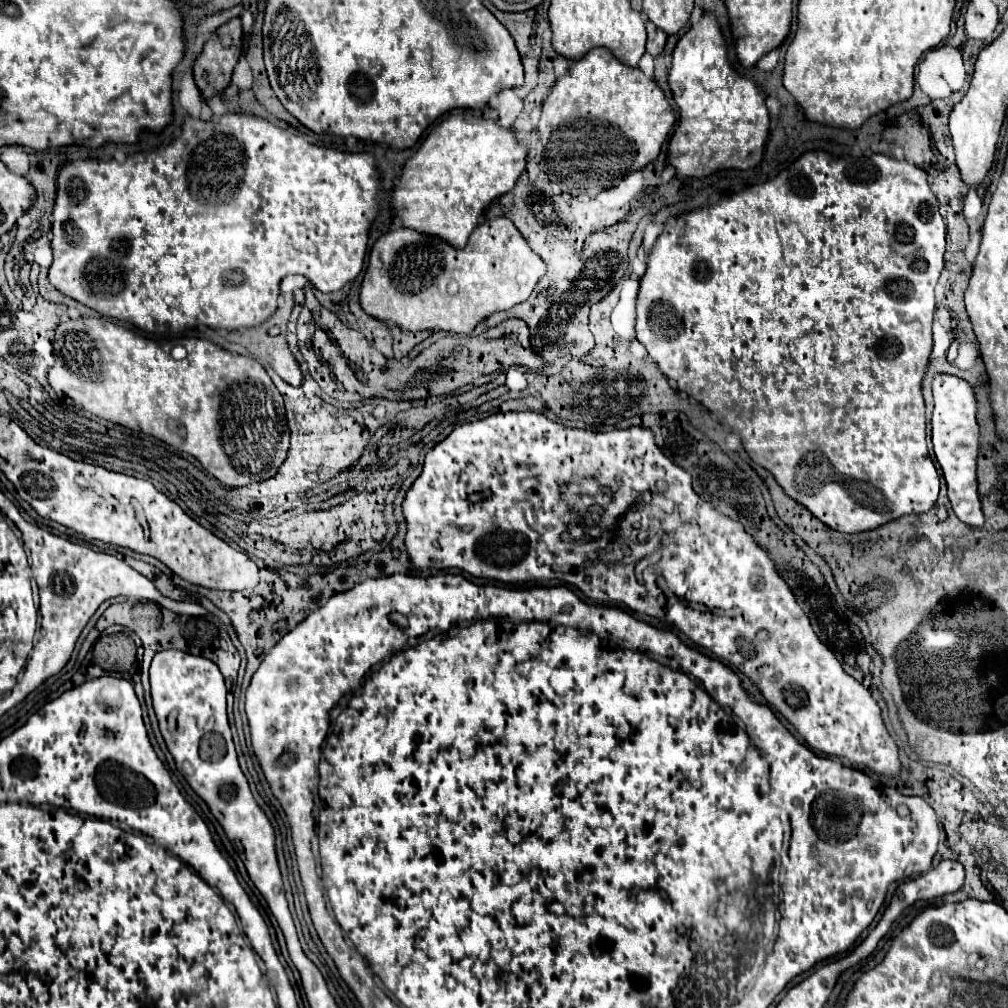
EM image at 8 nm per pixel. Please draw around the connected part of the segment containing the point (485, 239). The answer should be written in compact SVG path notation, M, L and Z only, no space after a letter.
M494 218L476 226L464 248L454 248L438 236L426 236L412 228L398 228L398 258L392 246L386 244L386 280L384 276L382 280L376 276L366 276L360 290L360 306L366 314L384 322L394 322L404 330L414 332L438 328L456 334L468 334L492 312L508 310L528 300L540 276L544 276L544 270L544 260L540 260L540 256L528 248L528 242L508 218Z

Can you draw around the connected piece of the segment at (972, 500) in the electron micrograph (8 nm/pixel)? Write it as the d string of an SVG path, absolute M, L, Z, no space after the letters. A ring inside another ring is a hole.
M936 374L932 382L934 414L932 414L932 444L936 460L948 484L948 498L954 514L968 526L984 526L984 512L978 494L976 460L980 454L980 428L976 422L976 394L968 382L952 374Z

